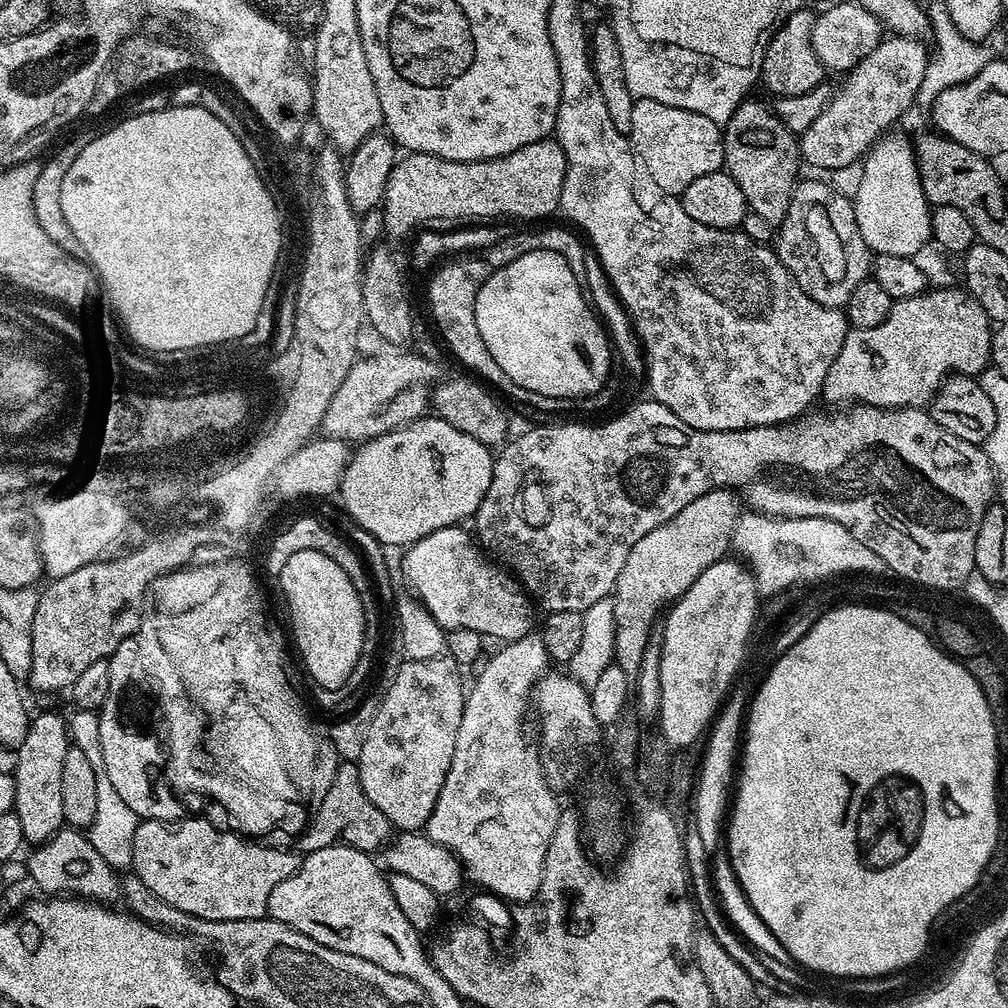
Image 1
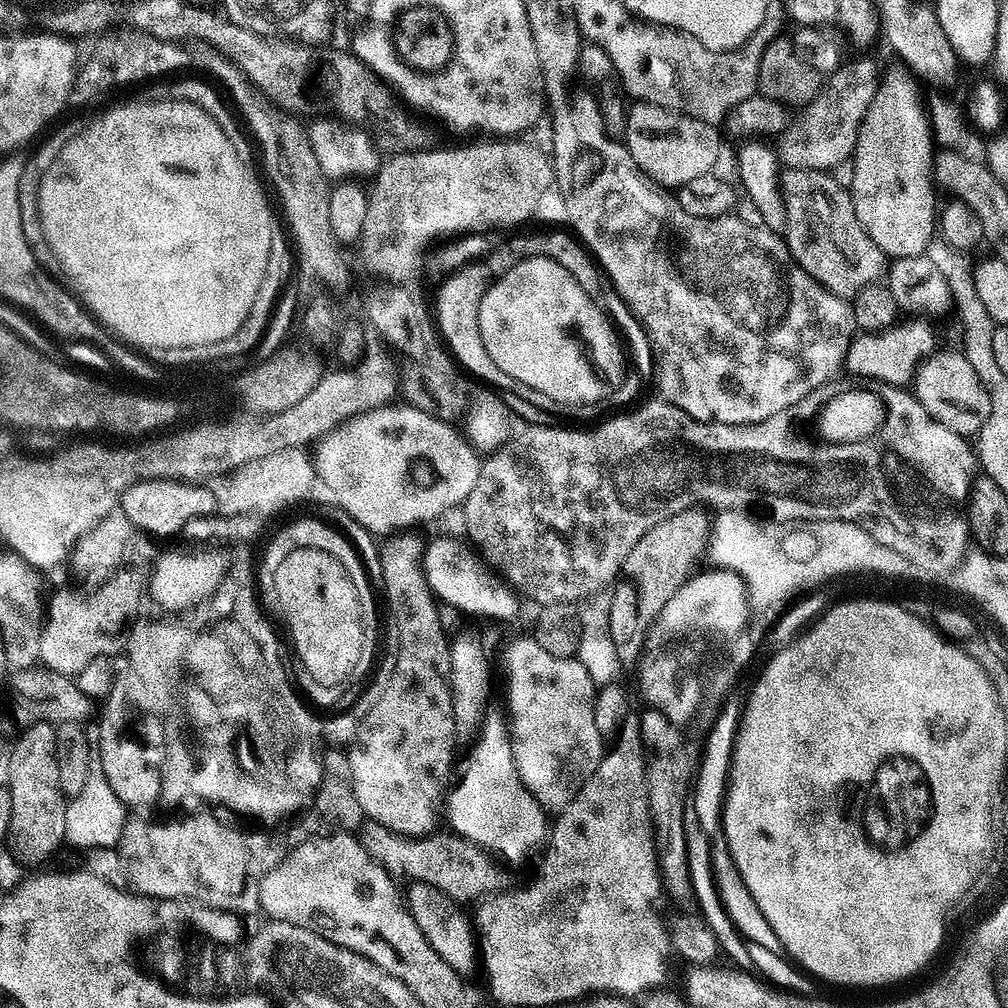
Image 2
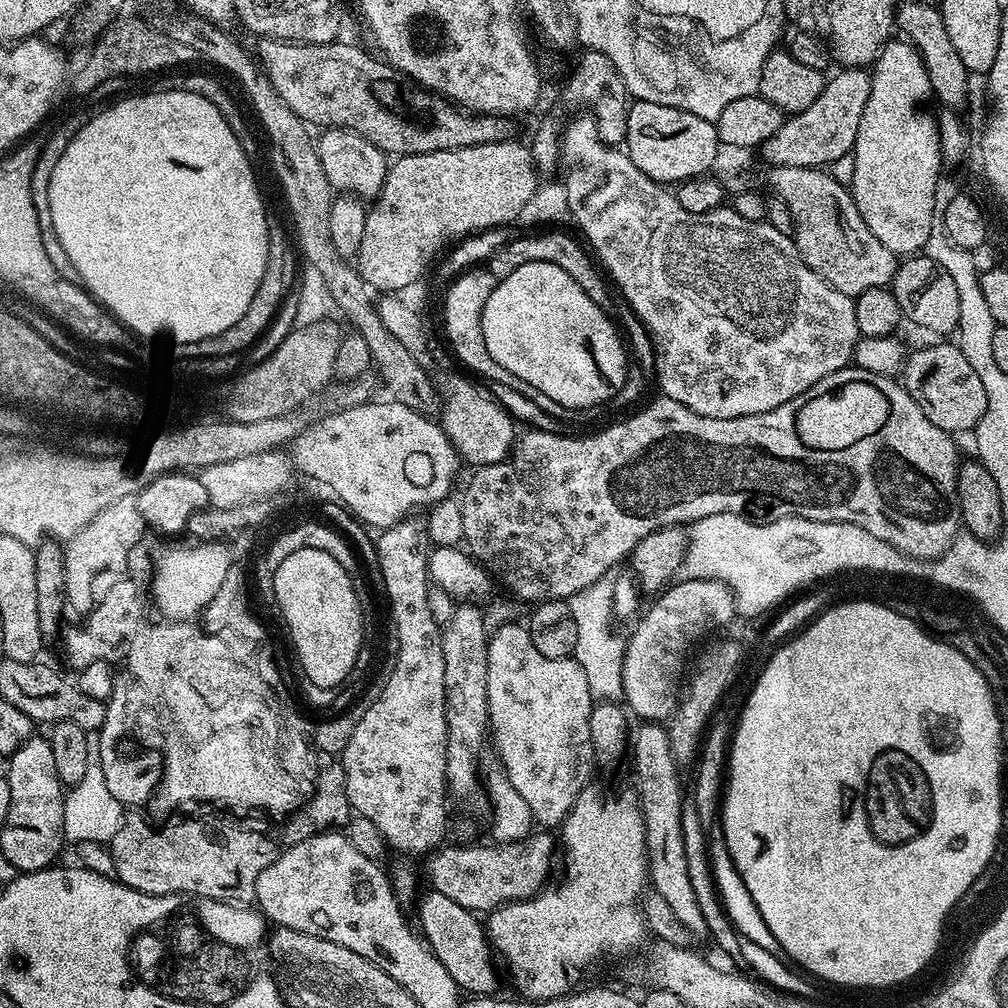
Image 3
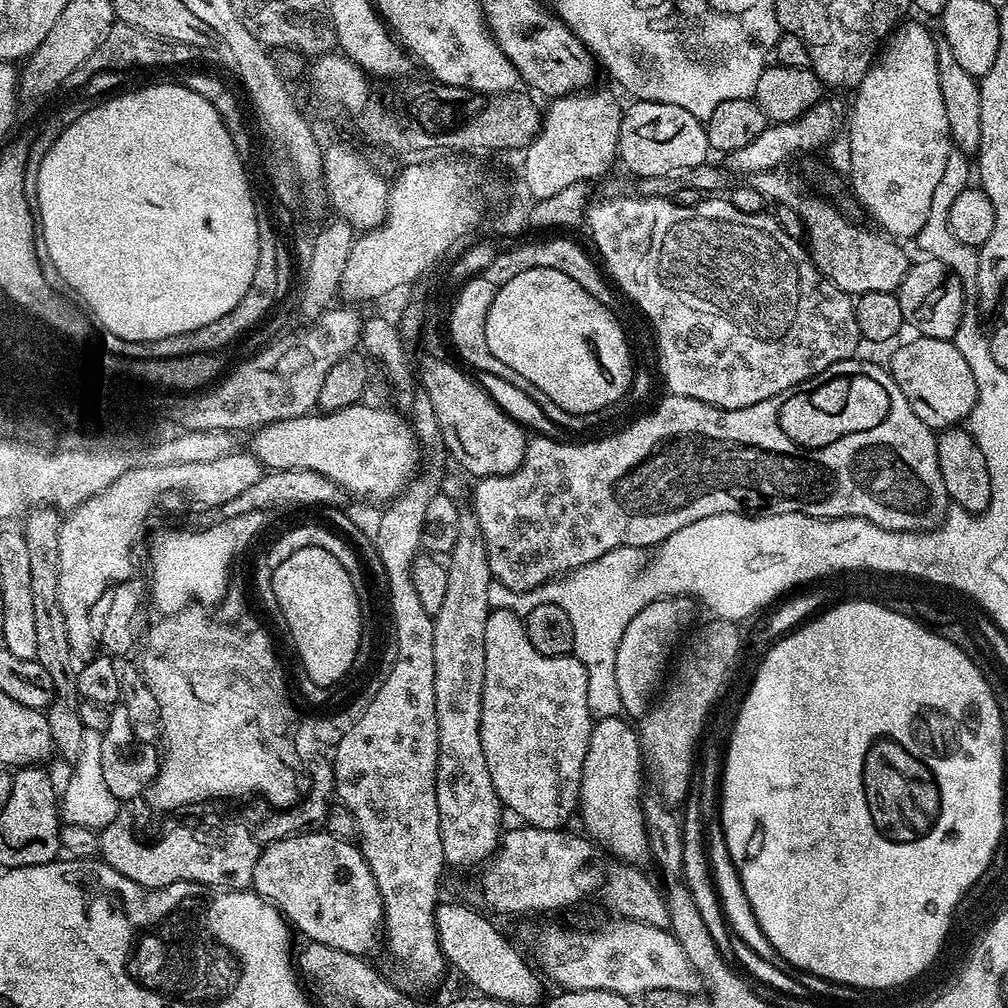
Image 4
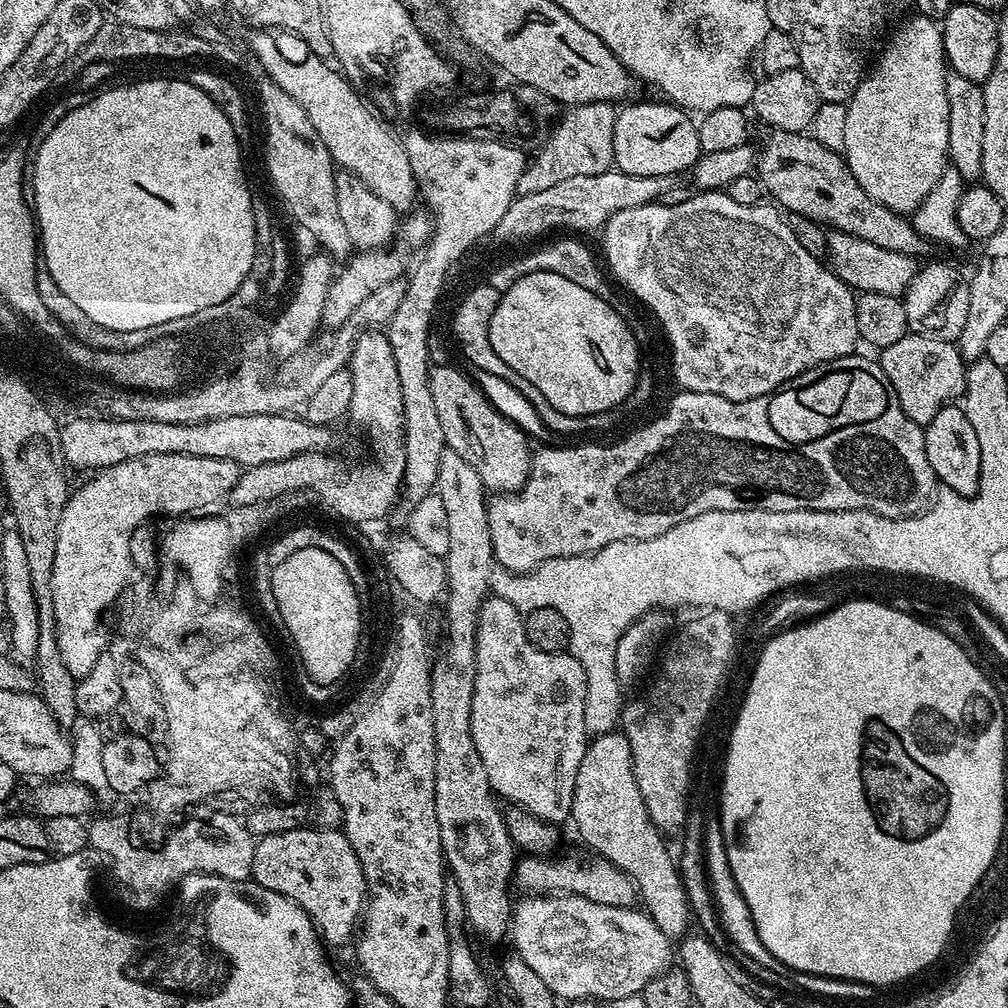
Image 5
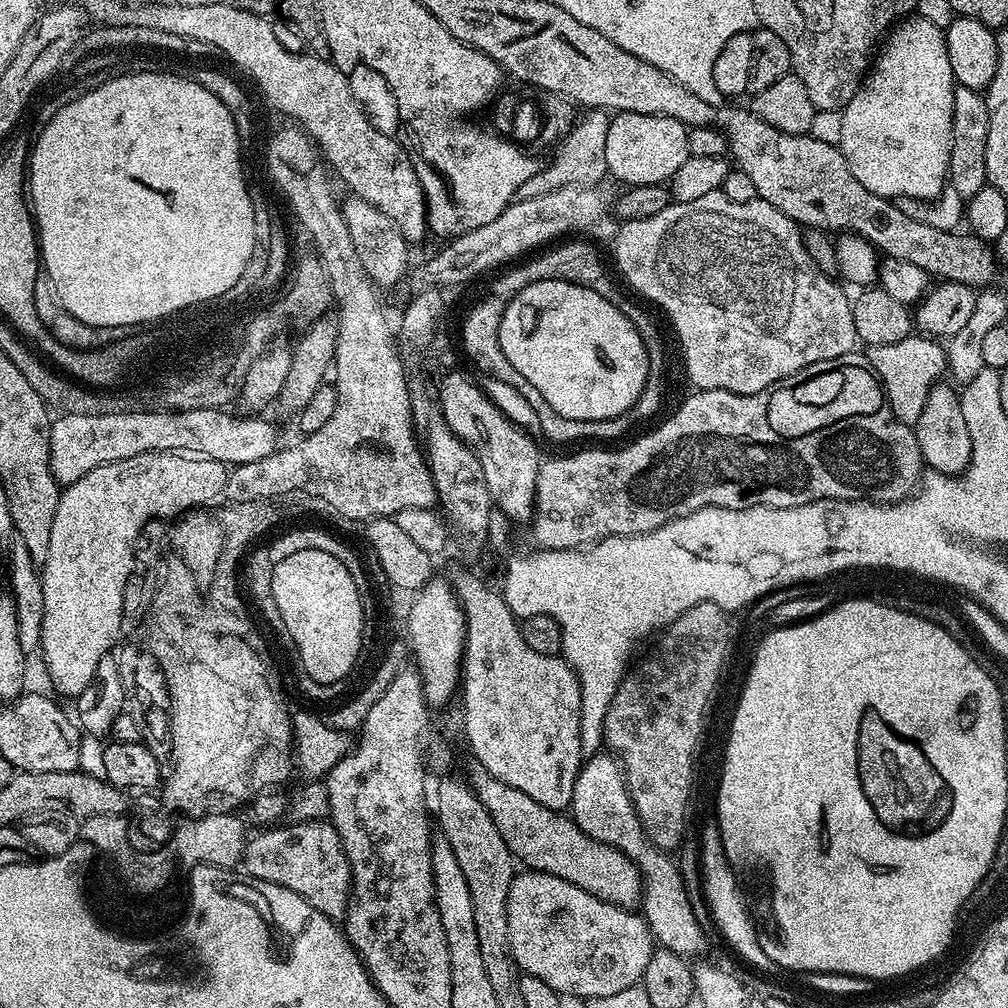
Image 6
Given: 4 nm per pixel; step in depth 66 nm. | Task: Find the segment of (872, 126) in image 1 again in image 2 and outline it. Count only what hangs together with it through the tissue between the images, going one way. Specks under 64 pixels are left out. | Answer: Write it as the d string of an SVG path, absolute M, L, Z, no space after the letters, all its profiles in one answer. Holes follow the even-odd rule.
M851 60L827 77L819 94L801 111L804 113L779 137L778 155L788 168L831 173L840 162L852 159L860 143L860 127L882 87L882 75L872 60Z

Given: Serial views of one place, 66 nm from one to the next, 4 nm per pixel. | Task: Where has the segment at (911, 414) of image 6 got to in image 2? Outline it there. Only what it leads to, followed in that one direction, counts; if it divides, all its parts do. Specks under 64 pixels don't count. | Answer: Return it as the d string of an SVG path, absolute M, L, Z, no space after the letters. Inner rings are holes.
M961 351L940 352L920 364L914 377L914 395L922 402L930 418L954 430L954 434L965 438L979 437L982 426L990 418L988 387L980 381L974 366L970 366Z

